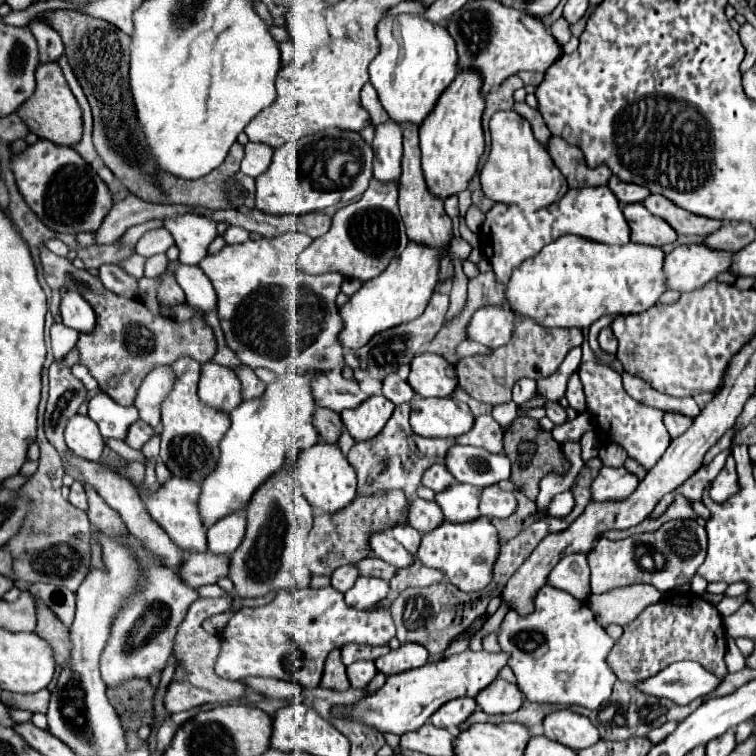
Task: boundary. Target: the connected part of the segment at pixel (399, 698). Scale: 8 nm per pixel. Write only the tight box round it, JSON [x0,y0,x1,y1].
[333,652,507,734]

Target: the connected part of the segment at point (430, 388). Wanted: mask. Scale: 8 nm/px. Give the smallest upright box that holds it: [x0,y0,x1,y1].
[409,354,457,398]

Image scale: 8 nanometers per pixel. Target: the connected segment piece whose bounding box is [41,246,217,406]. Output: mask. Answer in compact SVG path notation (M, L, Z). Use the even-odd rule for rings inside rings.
M41 248L41 262L45 270L45 280L49 286L61 286L73 292L79 292L97 314L97 328L93 334L79 336L79 362L83 362L91 376L99 382L99 388L109 394L115 402L131 406L143 378L161 364L173 364L181 356L191 356L201 364L209 362L215 354L215 336L209 326L205 326L203 316L189 322L175 322L165 316L153 316L141 300L129 300L117 296L103 286L99 276L89 274L87 270L75 268L67 258L59 258Z

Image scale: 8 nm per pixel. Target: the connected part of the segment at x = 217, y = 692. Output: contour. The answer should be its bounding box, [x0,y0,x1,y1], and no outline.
[165,594,245,714]

